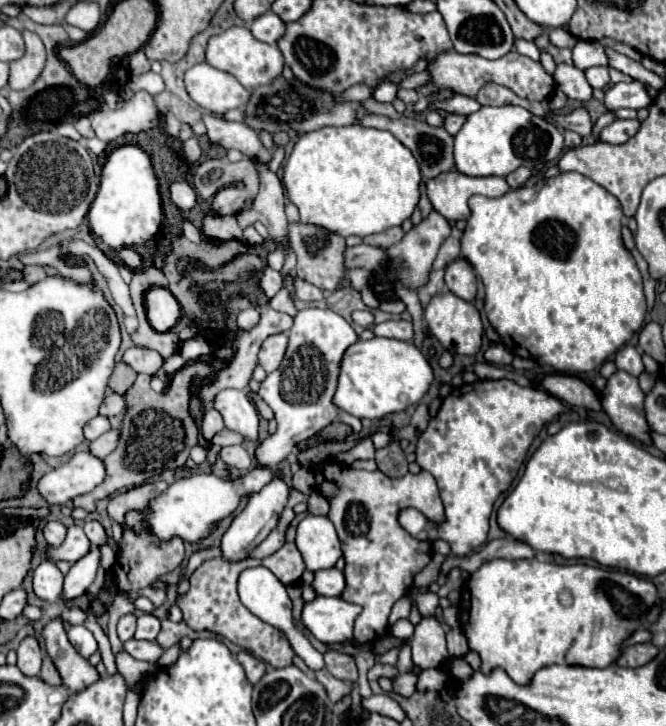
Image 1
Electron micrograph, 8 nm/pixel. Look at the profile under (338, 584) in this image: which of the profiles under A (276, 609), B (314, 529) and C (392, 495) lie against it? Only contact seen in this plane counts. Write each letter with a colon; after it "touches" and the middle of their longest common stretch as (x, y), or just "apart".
A: apart
B: touches (324, 568)
C: touches (344, 581)

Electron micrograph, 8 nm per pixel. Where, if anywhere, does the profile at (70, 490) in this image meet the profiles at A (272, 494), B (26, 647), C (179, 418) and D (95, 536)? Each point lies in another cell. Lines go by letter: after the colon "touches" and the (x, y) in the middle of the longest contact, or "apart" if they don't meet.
A: apart
B: apart
C: touches (98, 484)
D: apart

